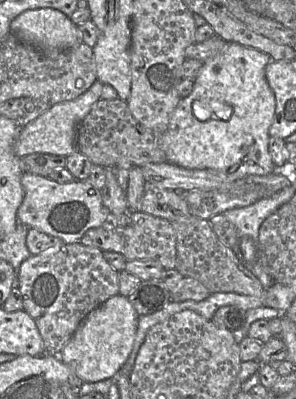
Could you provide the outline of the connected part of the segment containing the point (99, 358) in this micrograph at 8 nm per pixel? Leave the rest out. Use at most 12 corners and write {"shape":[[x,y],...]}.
{"shape":[[110,297],[61,350],[80,382],[113,378],[131,354],[139,316]]}

